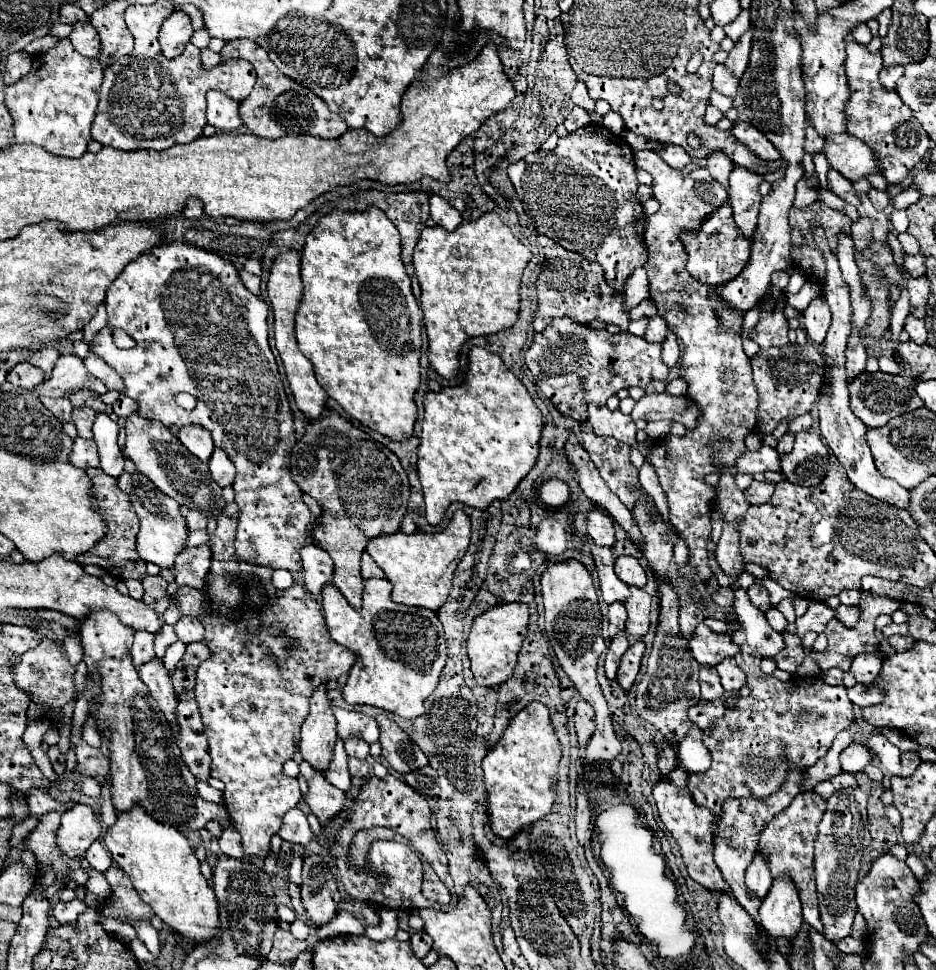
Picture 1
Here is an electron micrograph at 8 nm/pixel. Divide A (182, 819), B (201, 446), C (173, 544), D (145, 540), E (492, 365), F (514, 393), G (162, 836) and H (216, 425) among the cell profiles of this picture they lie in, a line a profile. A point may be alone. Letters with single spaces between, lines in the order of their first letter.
A
B
C D
E F
G
H

